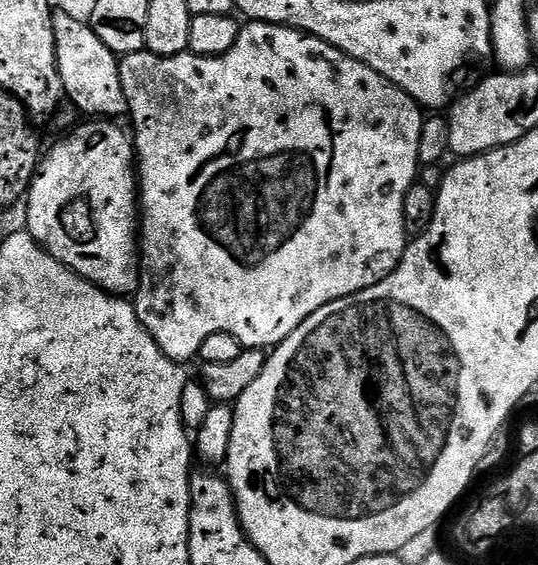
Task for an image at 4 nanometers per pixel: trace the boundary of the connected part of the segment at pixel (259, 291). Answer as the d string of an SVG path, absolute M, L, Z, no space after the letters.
M262 21L248 22L242 28L239 39L235 39L235 47L218 57L204 57L198 53L180 53L174 57L160 57L148 51L139 53L127 53L120 58L121 67L121 86L125 92L125 103L127 106L127 117L133 120L133 129L131 128L131 140L135 146L135 165L139 170L139 276L137 279L137 292L135 294L135 304L139 323L143 323L146 331L155 339L159 351L167 355L167 359L178 363L186 363L192 357L196 358L203 347L203 339L207 335L235 335L239 343L245 349L259 349L262 351L272 350L274 347L281 345L295 327L299 327L319 307L327 307L335 299L343 299L363 291L367 287L375 287L375 283L382 281L395 267L401 262L401 256L404 255L407 248L407 234L405 224L403 223L403 199L407 199L407 191L419 177L419 139L421 138L421 127L423 124L422 106L416 101L412 101L399 87L395 87L379 71L371 71L367 63L359 63L359 59L351 59L343 51L331 47L323 39L313 37L309 33L301 33L298 29L289 29L285 25L268 25Z

